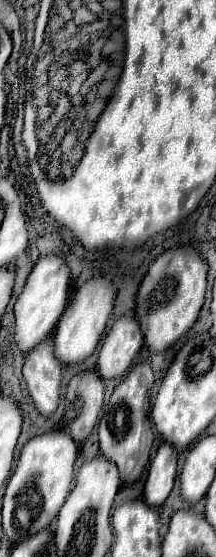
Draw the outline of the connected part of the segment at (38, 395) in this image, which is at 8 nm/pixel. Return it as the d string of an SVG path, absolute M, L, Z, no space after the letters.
M47 337L25 355L23 377L37 411L49 417L59 405L61 387L61 361L55 357L53 337Z

